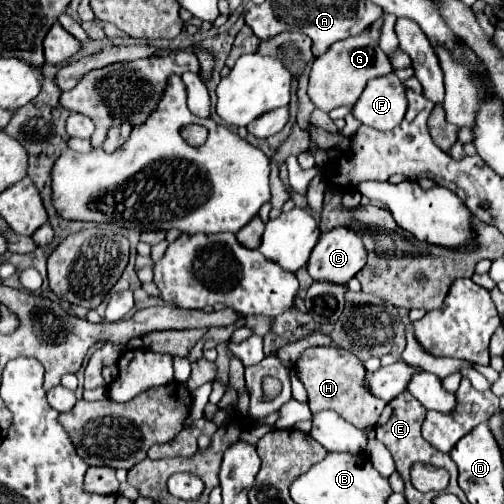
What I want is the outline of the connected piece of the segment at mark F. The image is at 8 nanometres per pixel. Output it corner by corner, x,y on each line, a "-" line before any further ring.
395,74
369,80
353,106
353,116
377,130
393,130
407,112
405,86

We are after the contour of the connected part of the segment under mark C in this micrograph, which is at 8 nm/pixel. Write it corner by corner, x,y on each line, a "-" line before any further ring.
335,228
321,234
307,262
307,272
313,280
329,280
347,284
367,262
363,240
351,228

